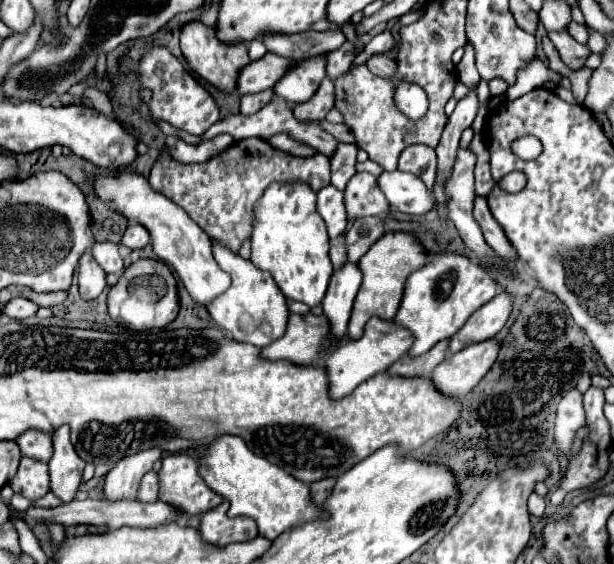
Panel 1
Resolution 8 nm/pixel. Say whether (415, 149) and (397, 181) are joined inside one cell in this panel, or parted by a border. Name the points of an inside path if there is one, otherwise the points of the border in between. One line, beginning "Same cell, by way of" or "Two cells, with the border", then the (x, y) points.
Two cells, with the border (398, 169), (418, 176), (420, 180), (423, 180), (426, 183), (426, 186), (429, 188), (429, 191), (432, 192)

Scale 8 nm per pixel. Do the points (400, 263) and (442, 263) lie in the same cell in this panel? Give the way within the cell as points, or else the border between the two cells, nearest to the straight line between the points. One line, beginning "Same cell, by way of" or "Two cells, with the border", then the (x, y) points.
Two cells, with the border (393, 321), (402, 301), (402, 292), (407, 277), (412, 272), (423, 268), (423, 265), (426, 265), (426, 262), (429, 260), (429, 253)

